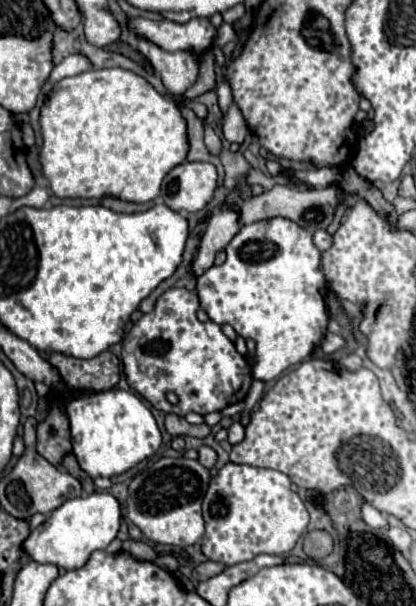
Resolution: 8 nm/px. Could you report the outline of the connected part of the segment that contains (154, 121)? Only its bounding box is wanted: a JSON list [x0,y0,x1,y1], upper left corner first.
[40,68,186,202]

